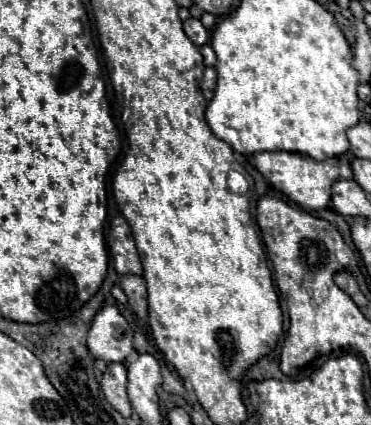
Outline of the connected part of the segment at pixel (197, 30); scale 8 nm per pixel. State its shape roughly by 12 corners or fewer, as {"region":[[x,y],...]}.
{"region":[[186,19],[184,33],[196,43],[208,43],[208,31],[200,19]]}

